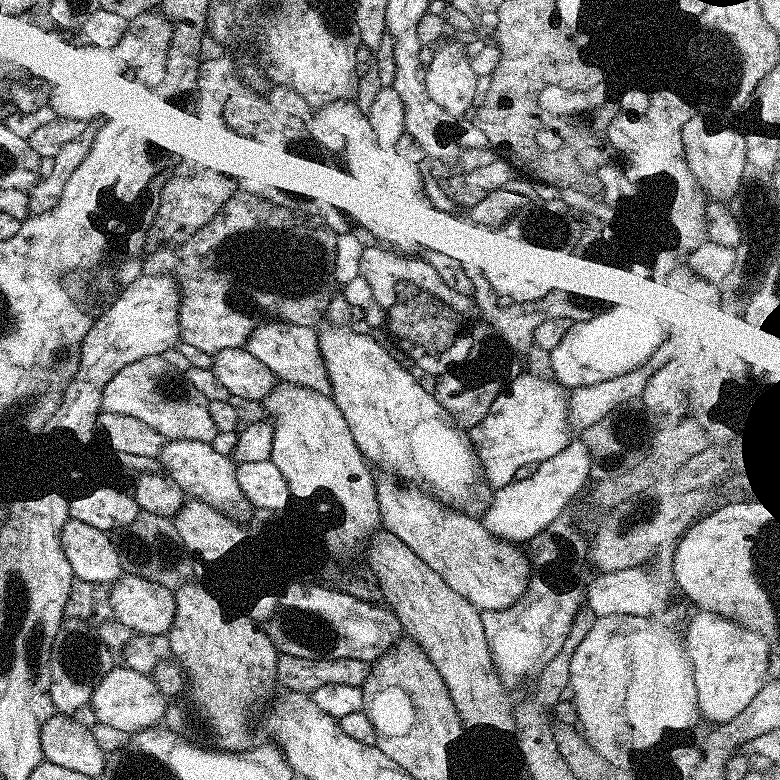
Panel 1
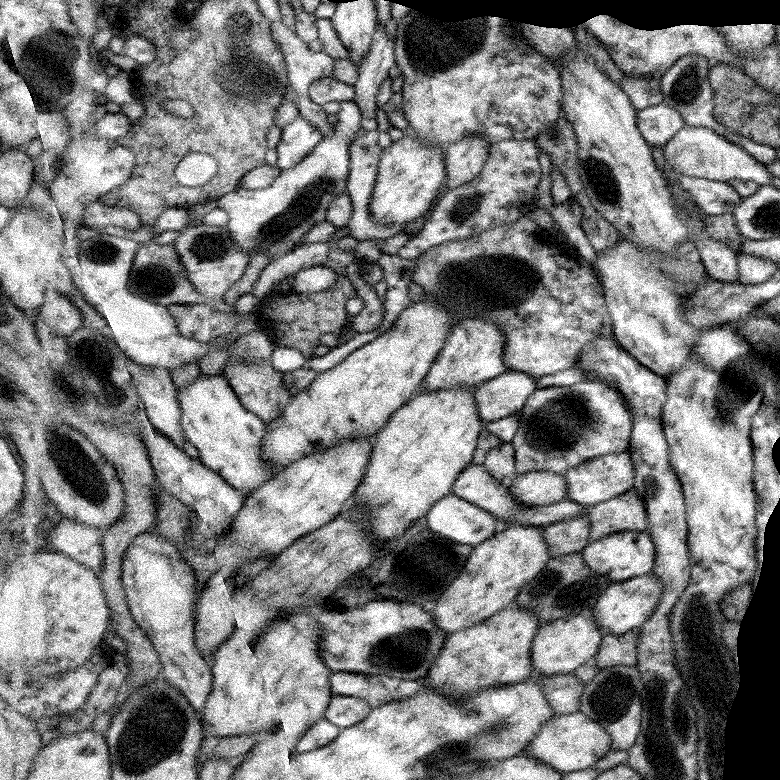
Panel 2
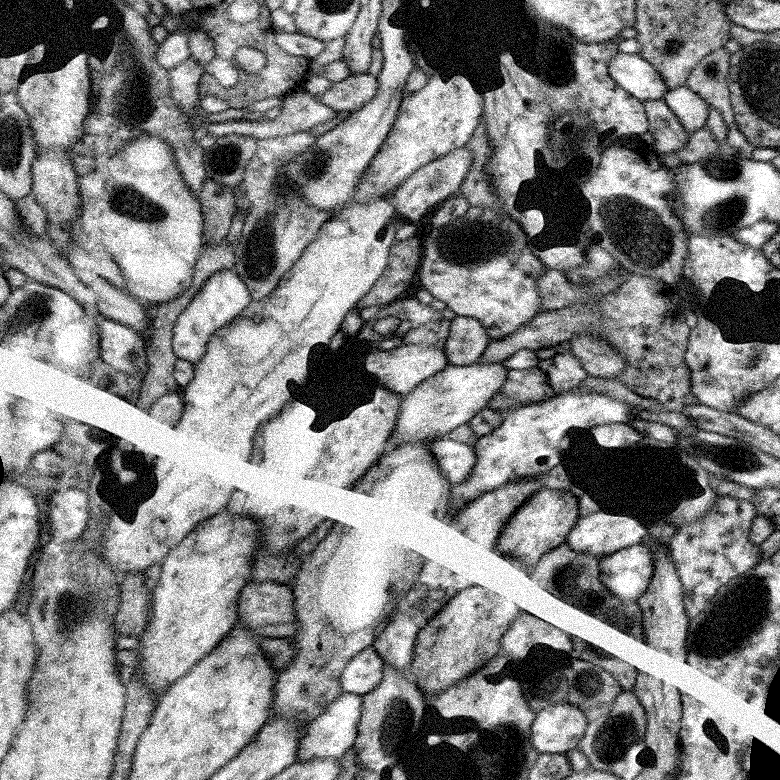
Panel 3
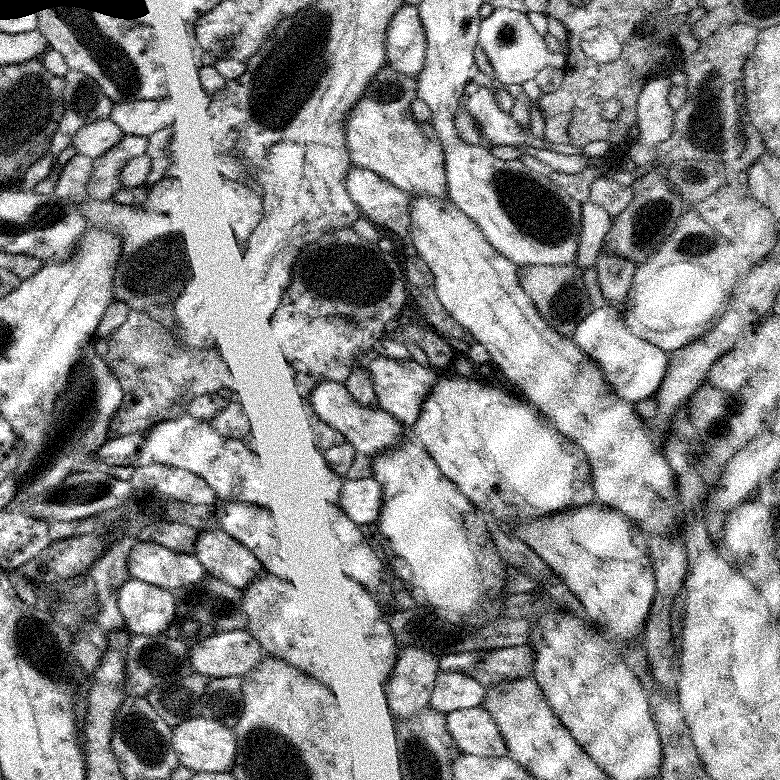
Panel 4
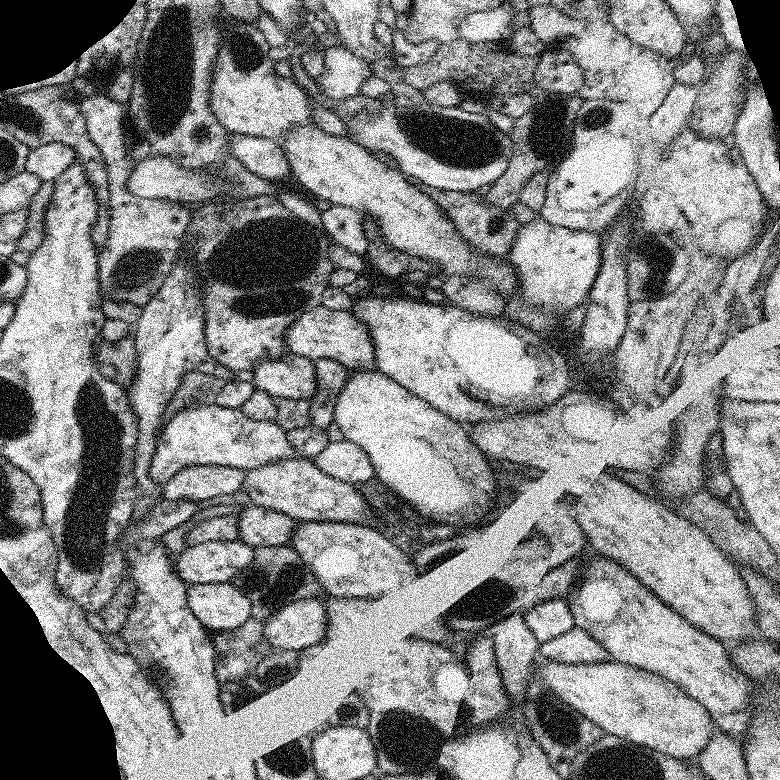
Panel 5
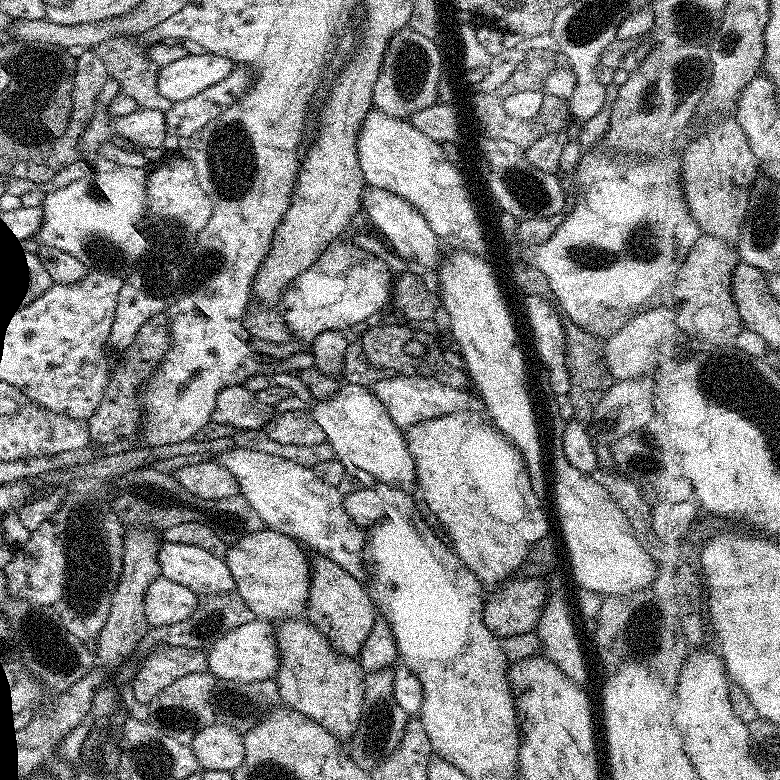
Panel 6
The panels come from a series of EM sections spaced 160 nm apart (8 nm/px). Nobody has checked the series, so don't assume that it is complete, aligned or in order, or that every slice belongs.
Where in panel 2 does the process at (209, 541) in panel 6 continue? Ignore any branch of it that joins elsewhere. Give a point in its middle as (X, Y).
(625, 514)

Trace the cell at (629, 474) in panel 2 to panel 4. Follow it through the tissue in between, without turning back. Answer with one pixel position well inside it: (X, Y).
(184, 486)

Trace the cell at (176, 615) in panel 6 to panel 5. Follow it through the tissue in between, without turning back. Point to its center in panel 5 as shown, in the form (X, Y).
(219, 607)

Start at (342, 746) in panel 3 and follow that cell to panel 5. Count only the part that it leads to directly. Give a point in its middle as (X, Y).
(578, 645)

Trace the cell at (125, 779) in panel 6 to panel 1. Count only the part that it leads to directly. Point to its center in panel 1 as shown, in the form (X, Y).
(79, 662)

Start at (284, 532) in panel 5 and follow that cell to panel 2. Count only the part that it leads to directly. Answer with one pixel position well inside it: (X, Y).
(570, 537)

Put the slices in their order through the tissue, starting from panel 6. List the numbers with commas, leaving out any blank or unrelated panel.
6, 3, 4, 5, 1, 2

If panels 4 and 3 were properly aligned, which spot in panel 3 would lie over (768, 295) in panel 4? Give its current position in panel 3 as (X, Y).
(68, 256)

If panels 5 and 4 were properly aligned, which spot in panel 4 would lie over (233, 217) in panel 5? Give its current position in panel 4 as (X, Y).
(318, 227)

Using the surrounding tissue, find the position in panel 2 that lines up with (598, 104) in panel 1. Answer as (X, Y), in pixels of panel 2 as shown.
(153, 127)

